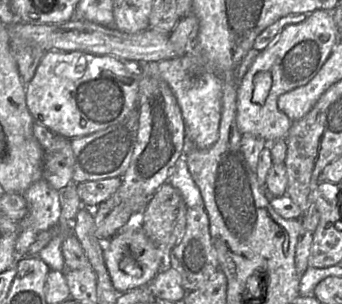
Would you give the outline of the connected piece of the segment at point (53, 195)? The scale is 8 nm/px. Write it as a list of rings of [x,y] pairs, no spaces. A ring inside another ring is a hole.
[[[40,179],[23,192],[29,213],[20,220],[23,236],[16,241],[16,263],[18,258],[28,256],[29,247],[40,232],[55,227],[61,215],[60,191]]]

